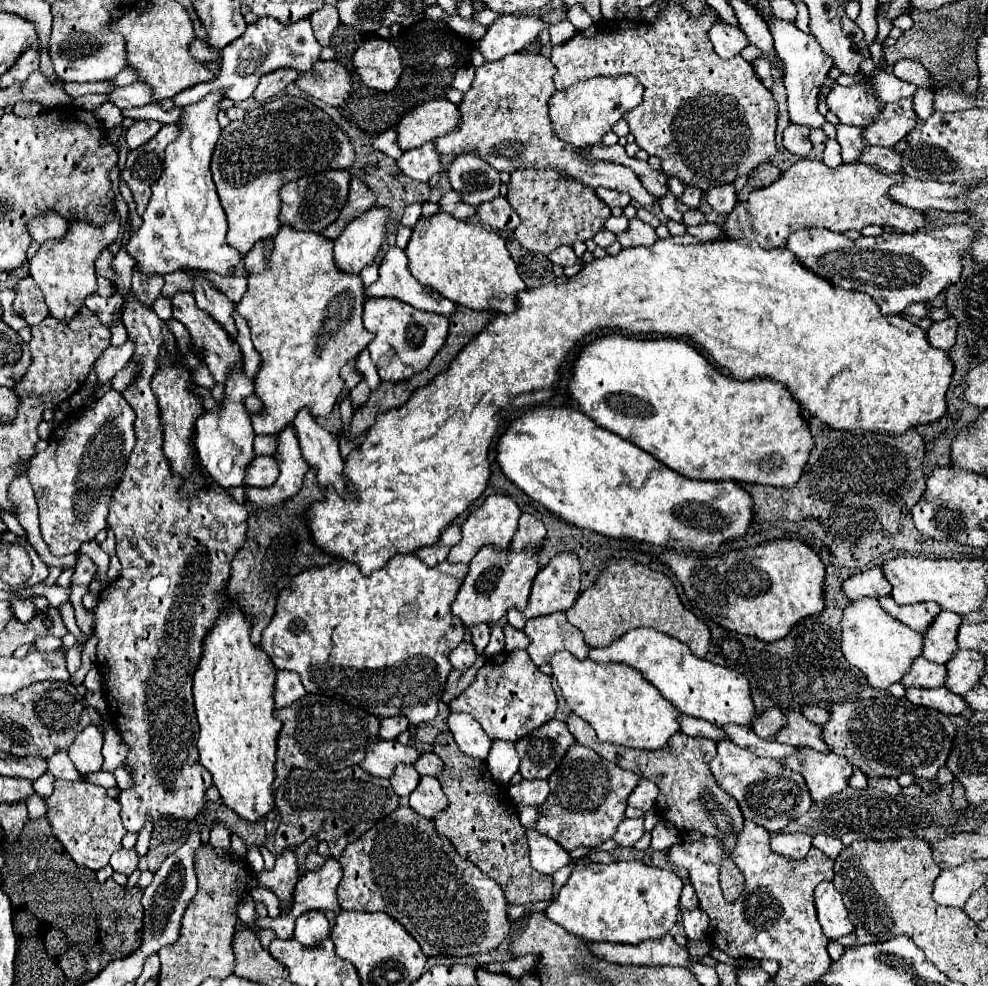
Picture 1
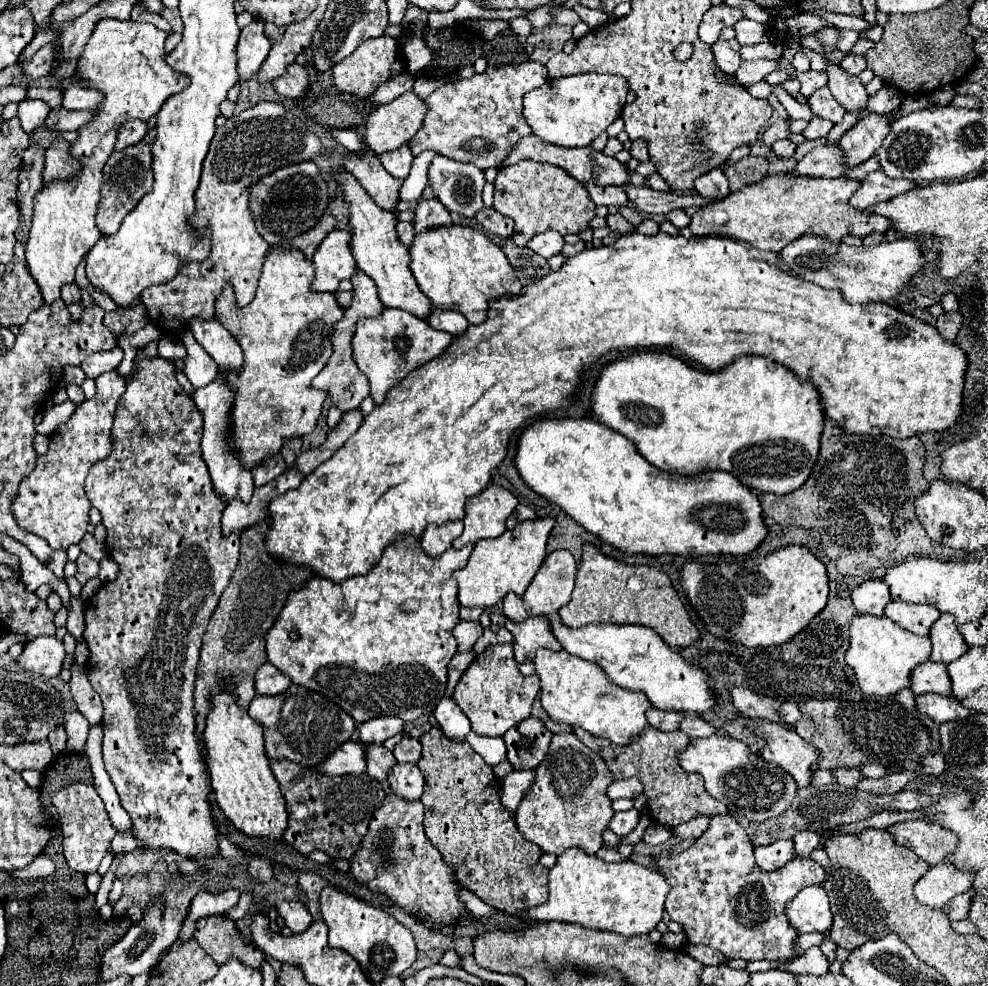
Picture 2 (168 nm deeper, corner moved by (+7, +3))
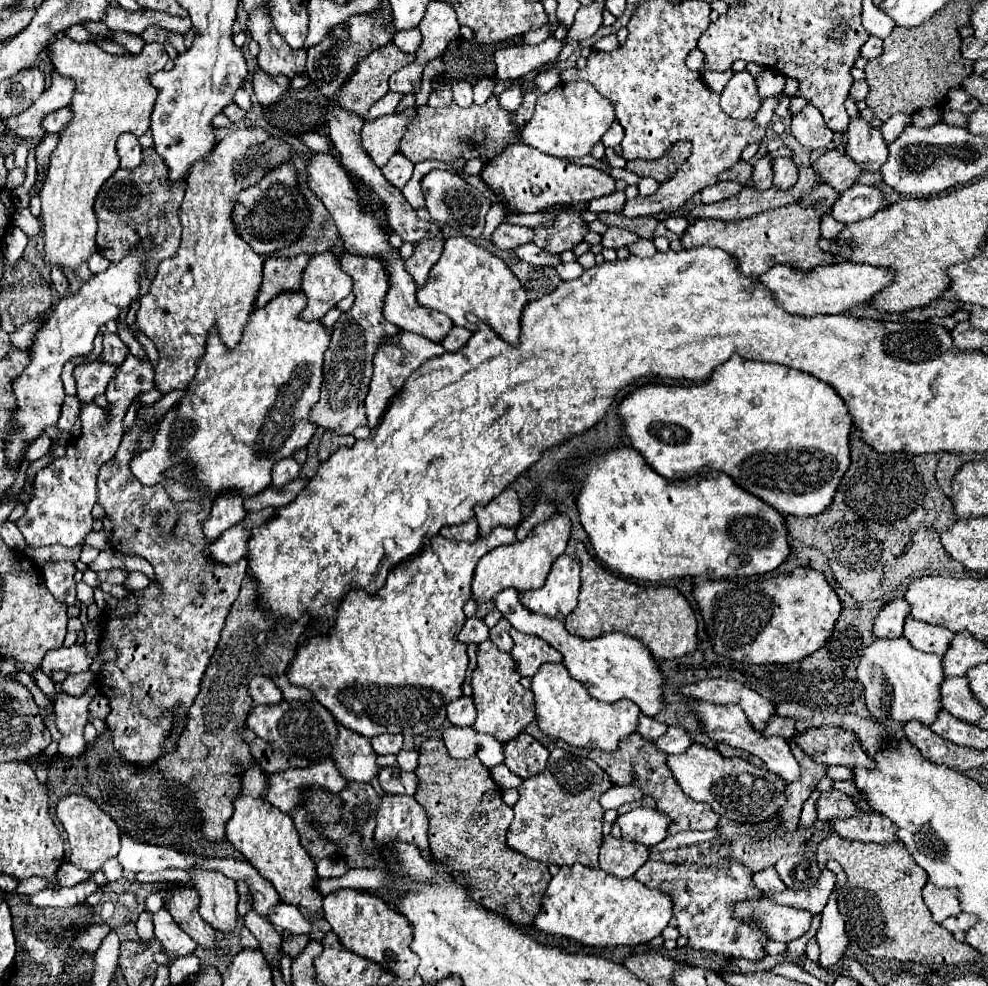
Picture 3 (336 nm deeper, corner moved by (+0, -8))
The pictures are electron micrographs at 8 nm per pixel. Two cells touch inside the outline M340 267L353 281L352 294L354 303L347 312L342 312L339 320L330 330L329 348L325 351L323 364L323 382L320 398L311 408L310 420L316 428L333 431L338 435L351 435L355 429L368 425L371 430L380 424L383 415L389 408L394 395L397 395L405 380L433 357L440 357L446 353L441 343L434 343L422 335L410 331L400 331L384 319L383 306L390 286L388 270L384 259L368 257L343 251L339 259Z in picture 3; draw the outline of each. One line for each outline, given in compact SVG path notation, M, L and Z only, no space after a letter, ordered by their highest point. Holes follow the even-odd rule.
M343 251L340 267L353 281L354 303L330 330L329 348L325 351L320 398L311 408L310 420L316 428L351 435L355 429L368 425L365 397L374 371L373 360L386 337L396 337L400 329L384 319L383 306L390 286L384 259Z
M400 331L396 337L386 337L375 354L373 360L374 371L369 384L369 392L365 397L364 403L368 426L371 430L380 424L394 395L397 395L401 391L401 388L403 388L405 380L416 369L419 369L425 361L433 357L440 357L443 353L446 353L446 350L441 343L434 343L430 339L411 333L410 331Z

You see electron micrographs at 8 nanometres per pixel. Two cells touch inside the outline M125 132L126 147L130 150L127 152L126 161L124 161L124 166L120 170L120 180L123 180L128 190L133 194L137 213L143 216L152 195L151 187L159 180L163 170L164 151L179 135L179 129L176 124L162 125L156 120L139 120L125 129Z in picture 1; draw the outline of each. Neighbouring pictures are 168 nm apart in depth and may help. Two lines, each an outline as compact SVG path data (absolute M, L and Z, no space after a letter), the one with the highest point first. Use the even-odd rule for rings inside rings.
M139 120L125 129L125 141L128 149L135 149L140 145L145 145L161 129L162 123L156 120Z
M162 125L155 137L145 145L127 152L126 161L120 170L120 180L133 194L135 209L141 216L151 198L151 187L159 180L163 170L164 151L178 135L178 125Z

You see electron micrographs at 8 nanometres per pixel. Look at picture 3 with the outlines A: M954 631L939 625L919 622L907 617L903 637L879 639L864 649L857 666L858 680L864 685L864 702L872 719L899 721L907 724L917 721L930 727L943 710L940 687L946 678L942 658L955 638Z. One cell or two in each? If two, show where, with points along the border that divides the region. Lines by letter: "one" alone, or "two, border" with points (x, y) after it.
A: two, border (903, 637), (918, 650), (937, 654), (941, 658)

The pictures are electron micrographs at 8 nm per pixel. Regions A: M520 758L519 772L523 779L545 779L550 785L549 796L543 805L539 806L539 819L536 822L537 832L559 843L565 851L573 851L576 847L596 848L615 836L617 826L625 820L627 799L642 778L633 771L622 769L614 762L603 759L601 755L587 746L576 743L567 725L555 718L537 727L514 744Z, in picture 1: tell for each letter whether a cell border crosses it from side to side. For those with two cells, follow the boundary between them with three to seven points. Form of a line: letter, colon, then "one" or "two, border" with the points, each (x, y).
A: two, border (575, 743), (564, 752), (558, 764), (547, 777), (548, 779)

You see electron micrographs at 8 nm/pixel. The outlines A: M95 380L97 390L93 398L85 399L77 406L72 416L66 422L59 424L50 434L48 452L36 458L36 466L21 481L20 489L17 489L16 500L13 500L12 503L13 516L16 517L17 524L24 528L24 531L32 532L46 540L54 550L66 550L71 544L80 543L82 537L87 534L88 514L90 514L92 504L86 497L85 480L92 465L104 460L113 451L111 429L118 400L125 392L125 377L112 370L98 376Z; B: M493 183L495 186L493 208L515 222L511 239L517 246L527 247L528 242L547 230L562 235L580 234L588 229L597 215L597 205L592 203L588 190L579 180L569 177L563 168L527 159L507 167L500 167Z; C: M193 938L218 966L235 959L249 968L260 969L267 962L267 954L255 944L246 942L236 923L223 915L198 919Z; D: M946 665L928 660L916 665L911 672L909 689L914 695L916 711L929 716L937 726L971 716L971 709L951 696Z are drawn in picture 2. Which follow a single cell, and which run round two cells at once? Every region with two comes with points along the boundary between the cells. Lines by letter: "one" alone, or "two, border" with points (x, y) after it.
A: one
B: one
C: one
D: two, border (914, 695), (927, 692), (950, 695)

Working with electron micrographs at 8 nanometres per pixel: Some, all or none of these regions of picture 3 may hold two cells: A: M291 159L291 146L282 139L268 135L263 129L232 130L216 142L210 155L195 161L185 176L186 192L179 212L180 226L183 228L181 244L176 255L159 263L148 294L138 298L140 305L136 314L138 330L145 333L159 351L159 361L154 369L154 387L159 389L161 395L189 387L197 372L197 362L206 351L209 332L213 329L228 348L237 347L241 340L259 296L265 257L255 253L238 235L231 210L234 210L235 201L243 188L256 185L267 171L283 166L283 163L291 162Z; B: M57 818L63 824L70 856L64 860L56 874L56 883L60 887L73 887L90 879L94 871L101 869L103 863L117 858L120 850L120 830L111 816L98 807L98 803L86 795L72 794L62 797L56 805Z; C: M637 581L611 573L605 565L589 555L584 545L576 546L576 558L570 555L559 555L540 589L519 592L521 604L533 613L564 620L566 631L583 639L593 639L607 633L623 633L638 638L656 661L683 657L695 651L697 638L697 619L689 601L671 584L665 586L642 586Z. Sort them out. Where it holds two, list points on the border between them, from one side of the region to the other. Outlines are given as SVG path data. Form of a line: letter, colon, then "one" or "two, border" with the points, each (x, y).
A: one
B: two, border (67, 860), (78, 868), (92, 872)
C: two, border (576, 557), (579, 563), (579, 594), (576, 605), (563, 619)

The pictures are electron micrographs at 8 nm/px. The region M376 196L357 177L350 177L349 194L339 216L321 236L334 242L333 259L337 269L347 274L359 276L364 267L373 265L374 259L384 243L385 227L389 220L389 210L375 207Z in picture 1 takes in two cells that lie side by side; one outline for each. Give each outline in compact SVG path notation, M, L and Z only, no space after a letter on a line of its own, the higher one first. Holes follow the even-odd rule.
M350 177L347 201L342 211L339 212L337 219L321 232L321 236L335 242L335 239L341 235L343 229L349 223L352 223L354 219L373 208L375 201L375 193L365 183L361 182L357 177Z
M375 207L349 223L333 247L333 259L337 269L359 276L364 267L373 265L384 243L389 210Z

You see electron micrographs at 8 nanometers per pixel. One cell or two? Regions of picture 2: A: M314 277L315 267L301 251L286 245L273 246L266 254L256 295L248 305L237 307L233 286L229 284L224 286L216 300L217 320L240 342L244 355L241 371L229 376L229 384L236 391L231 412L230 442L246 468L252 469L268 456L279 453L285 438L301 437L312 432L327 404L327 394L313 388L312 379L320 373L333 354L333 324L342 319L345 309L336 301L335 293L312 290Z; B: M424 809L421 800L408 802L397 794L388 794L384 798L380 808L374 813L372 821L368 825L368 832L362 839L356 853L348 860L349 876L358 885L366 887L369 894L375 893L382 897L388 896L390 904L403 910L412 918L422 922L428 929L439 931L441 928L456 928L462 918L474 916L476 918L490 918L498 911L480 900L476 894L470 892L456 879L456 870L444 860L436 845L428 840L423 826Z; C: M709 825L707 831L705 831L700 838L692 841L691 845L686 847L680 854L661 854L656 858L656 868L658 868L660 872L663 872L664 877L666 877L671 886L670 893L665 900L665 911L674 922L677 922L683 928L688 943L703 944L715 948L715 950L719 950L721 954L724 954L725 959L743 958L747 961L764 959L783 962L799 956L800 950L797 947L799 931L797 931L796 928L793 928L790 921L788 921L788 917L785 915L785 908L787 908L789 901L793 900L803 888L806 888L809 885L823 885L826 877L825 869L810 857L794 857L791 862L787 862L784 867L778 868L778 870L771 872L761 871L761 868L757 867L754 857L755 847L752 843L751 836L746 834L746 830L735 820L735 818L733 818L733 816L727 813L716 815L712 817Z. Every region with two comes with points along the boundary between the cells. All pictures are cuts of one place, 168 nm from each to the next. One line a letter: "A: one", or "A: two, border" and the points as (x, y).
A: one
B: two, border (463, 887), (459, 891), (459, 899), (471, 915)
C: one

